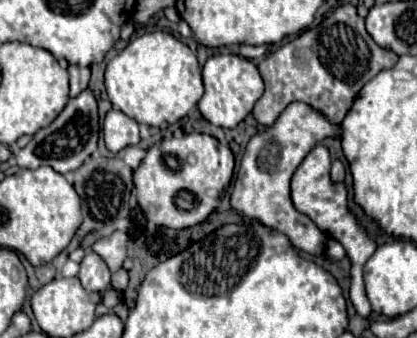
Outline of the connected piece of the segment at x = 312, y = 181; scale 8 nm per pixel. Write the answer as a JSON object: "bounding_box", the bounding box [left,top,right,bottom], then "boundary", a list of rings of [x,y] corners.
{"bounding_box":[291,143,375,321],"boundary":[[[319,143],[315,145],[309,155],[301,161],[301,165],[297,167],[293,179],[291,179],[291,201],[297,207],[297,211],[305,213],[325,235],[337,239],[349,259],[351,259],[351,303],[355,307],[355,311],[369,321],[371,315],[371,307],[369,301],[365,297],[365,287],[363,287],[363,265],[365,261],[373,255],[375,251],[375,241],[357,225],[357,219],[349,213],[347,207],[347,191],[345,189],[335,189],[335,185],[329,179],[329,169],[331,169],[331,157],[329,151]]]}

